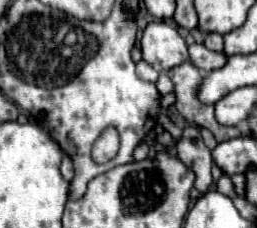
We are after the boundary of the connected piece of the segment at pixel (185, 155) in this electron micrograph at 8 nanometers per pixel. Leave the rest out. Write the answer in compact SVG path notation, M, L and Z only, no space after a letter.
M197 126L183 128L181 138L177 140L177 156L195 172L195 188L197 190L209 190L213 178L211 178L211 150L203 144L201 134Z

